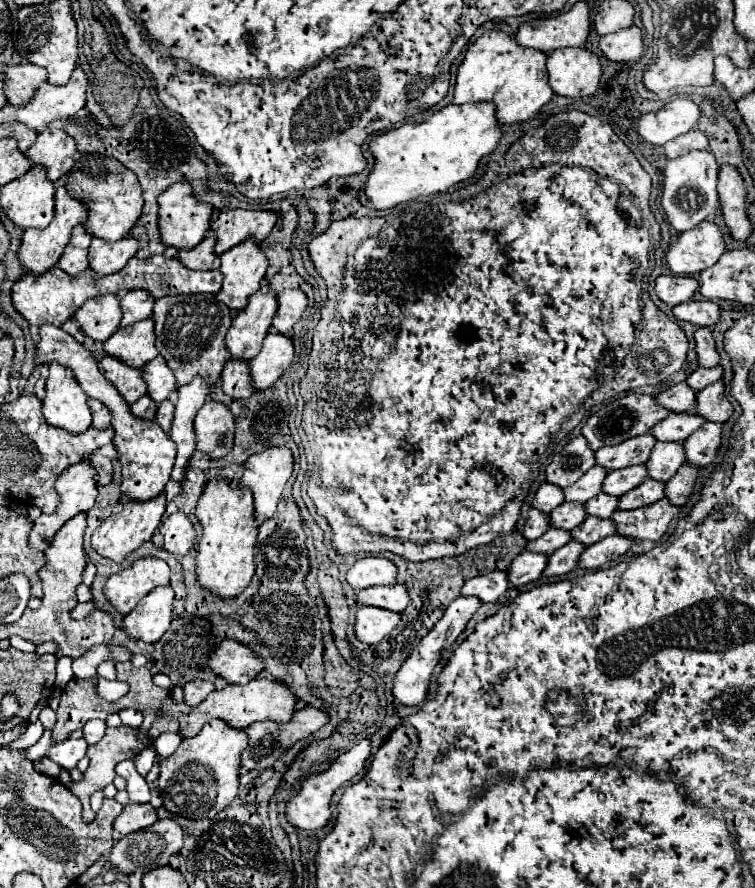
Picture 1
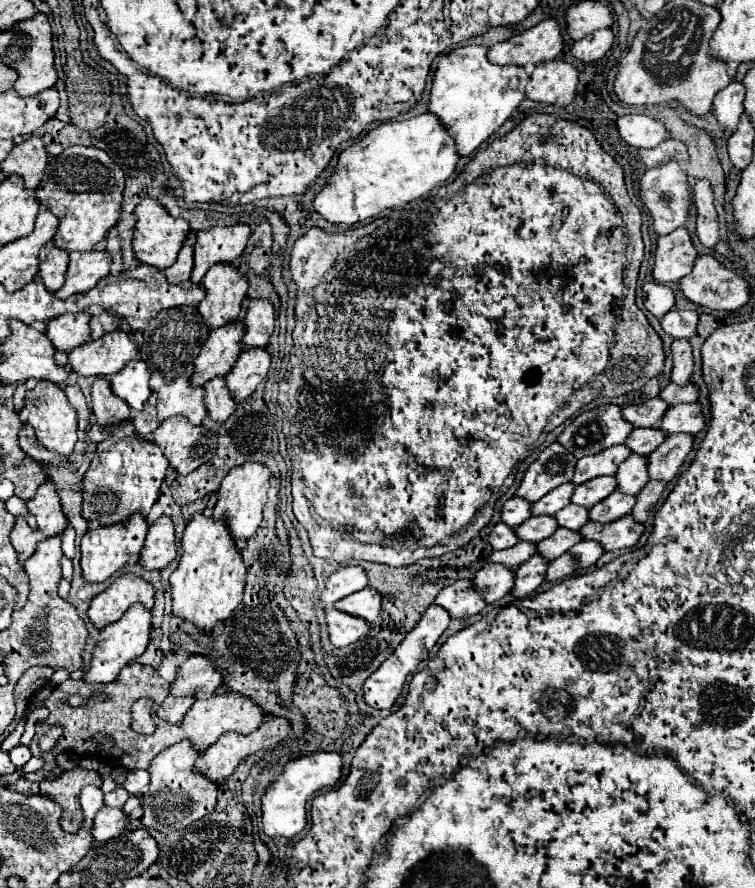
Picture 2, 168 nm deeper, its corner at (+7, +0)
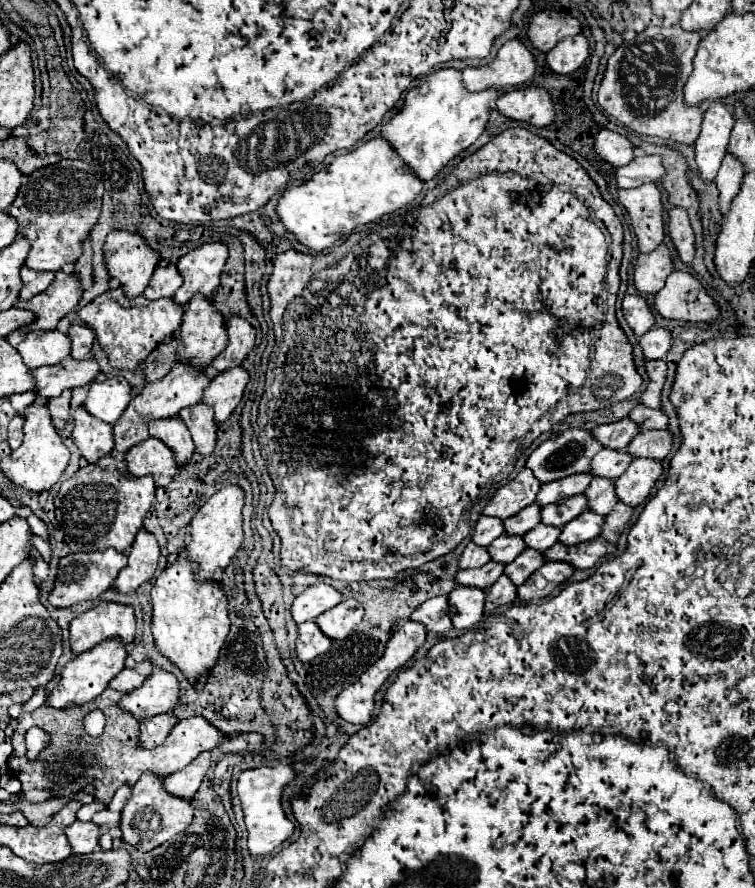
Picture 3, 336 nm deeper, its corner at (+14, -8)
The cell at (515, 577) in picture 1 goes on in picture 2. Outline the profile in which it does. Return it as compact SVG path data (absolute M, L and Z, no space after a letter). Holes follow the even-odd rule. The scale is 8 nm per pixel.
M487 564L473 576L473 582L477 584L477 588L481 588L481 592L485 592L487 604L491 604L511 592L511 588L515 586L515 570L503 564Z

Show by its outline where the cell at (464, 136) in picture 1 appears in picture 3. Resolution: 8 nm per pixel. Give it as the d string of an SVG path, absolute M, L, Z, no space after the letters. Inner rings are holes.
M372 138L354 150L332 160L332 164L316 172L308 182L286 188L276 204L276 216L286 232L314 252L332 248L338 240L348 238L356 226L374 222L394 210L410 204L424 184L410 176L410 170L390 152L380 138Z

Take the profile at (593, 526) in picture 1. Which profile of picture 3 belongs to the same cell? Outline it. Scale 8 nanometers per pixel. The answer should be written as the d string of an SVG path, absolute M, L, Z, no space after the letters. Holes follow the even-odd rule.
M526 548L514 562L510 562L510 564L504 566L504 574L512 580L512 584L520 586L520 584L524 584L526 578L528 578L530 574L534 574L542 564L544 564L544 560L542 560L540 552L530 552L530 550Z

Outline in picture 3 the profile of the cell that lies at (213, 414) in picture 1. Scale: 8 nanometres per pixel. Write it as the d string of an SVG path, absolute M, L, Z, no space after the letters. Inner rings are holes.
M148 438L130 448L124 460L132 476L150 474L158 488L168 486L174 478L174 472L178 472L178 468L174 468L174 458L170 456L170 450L154 438Z

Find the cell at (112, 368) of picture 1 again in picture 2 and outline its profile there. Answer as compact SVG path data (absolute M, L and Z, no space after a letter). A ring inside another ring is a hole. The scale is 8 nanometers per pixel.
M97 378L91 386L91 410L93 414L97 416L97 424L103 424L103 426L111 426L111 424L117 424L121 420L127 420L129 418L129 404L125 400L121 400L113 390L111 390L111 382L107 378Z

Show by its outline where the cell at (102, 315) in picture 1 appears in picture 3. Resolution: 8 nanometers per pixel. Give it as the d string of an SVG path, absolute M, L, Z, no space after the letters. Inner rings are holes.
M58 330L50 332L30 332L26 338L16 346L22 362L34 370L40 366L58 364L70 354L70 338Z

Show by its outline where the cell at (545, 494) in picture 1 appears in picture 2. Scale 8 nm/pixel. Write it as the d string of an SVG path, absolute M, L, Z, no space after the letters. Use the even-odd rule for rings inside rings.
M513 496L513 498L509 498L509 500L503 504L501 520L503 520L505 524L511 524L513 528L517 528L519 524L523 524L525 520L529 520L529 518L533 516L531 508L533 508L533 502L523 500L521 496Z

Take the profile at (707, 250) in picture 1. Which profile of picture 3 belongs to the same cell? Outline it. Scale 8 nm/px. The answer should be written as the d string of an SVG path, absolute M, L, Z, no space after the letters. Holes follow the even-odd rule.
M664 244L648 254L640 254L634 264L634 286L638 294L656 294L672 270L670 252Z

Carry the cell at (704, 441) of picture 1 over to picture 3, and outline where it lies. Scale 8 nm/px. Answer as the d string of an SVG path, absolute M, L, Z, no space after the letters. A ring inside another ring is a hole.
M632 460L628 470L614 482L618 502L626 506L642 504L660 474L662 466L658 460Z

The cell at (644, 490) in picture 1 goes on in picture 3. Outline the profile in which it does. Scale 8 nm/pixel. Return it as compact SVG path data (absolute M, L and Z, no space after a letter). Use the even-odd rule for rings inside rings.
M586 510L562 528L562 532L558 536L558 542L566 544L566 546L574 546L574 544L580 544L580 542L594 540L600 534L602 522L604 522L602 516L594 516L590 510Z

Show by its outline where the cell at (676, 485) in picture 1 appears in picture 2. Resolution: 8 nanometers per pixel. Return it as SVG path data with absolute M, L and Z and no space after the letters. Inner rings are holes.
M651 480L647 484L647 488L643 488L637 494L637 504L631 510L631 514L635 516L637 522L647 522L647 518L655 512L657 502L659 502L659 496L665 490L665 486L667 486L667 482L661 482L661 480L655 482L655 480Z

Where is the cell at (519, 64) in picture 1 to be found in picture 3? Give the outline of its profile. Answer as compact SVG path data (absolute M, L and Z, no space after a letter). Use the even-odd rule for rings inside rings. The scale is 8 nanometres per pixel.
M442 68L420 80L420 84L406 94L404 106L396 116L382 124L380 136L418 180L428 182L486 130L488 112L500 94L502 92L494 90L466 92L466 88L462 88L460 70Z

